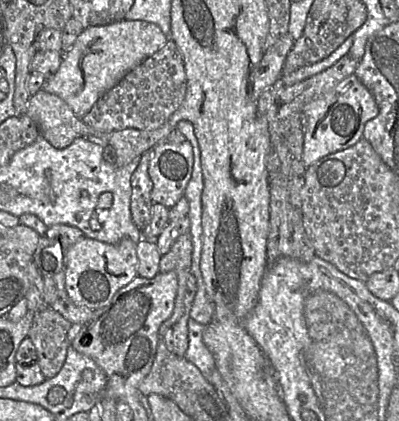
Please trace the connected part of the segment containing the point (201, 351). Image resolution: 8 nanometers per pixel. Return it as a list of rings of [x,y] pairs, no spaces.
[[[188,320],[188,348],[184,357],[196,365],[203,375],[209,379],[211,372],[215,369],[215,360],[203,342],[202,333],[205,326],[196,320]]]

